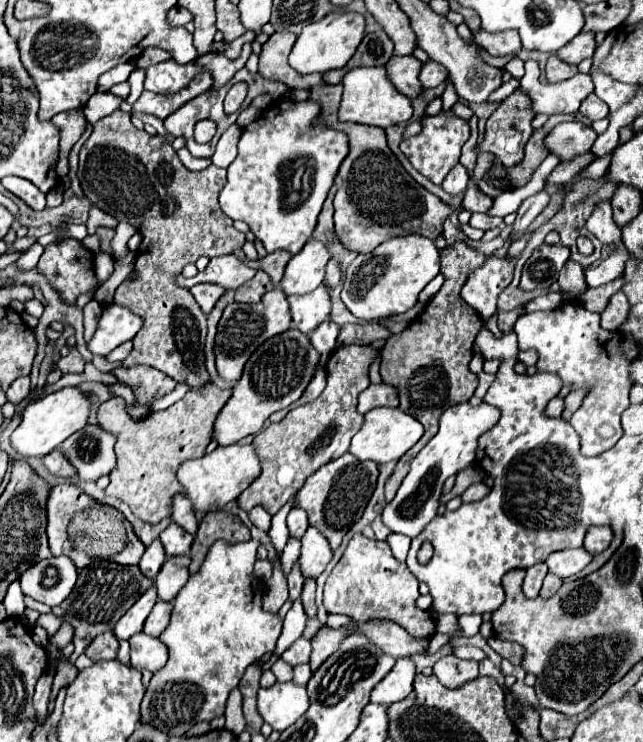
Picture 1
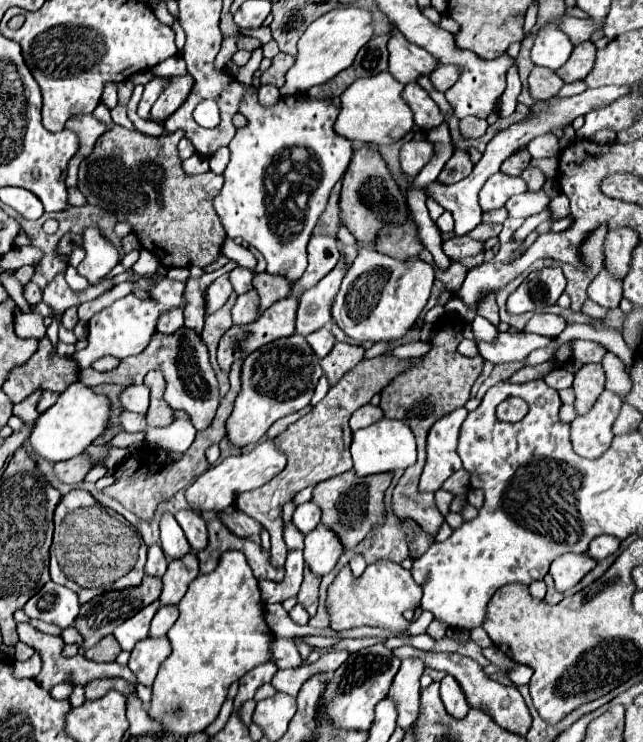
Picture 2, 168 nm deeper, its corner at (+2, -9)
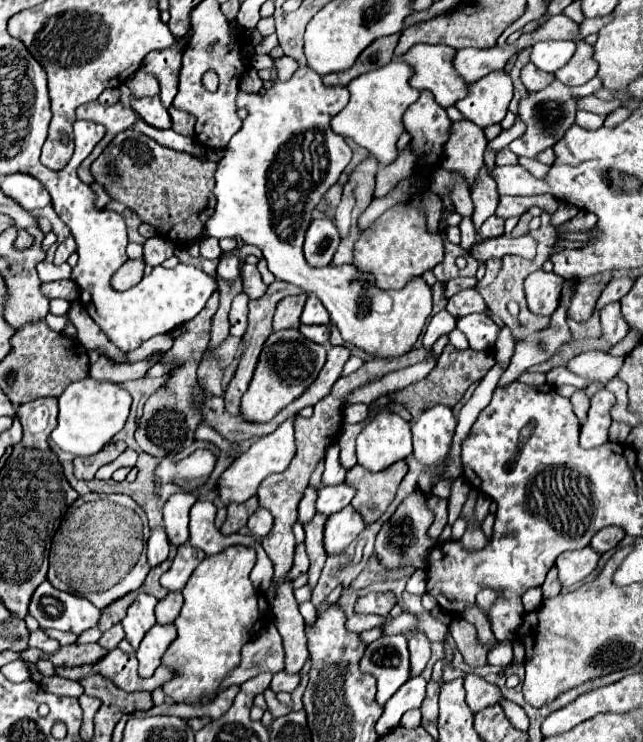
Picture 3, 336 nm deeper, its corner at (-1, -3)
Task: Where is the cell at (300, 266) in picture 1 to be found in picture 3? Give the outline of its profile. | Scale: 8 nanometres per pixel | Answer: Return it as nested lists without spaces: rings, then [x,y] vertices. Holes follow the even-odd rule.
[[[331,217],[313,219],[307,233],[303,253],[311,267],[325,267],[331,263],[333,253],[339,245],[339,231]]]

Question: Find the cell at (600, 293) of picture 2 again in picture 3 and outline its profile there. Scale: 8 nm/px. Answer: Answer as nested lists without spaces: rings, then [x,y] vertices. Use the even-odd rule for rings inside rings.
[[[619,303],[601,311],[601,337],[609,343],[609,347],[617,345],[627,335],[627,323],[619,315]]]

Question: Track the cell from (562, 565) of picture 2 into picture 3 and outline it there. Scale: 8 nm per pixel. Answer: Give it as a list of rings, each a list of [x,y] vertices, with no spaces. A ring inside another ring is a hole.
[[[591,547],[561,553],[555,561],[555,565],[559,569],[561,585],[569,587],[569,585],[583,581],[597,567],[597,561],[599,561],[599,553],[595,553]]]

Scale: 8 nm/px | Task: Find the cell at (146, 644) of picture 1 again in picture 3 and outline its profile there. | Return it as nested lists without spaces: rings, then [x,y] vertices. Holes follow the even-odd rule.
[[[153,625],[137,649],[139,675],[149,677],[161,665],[161,657],[175,639],[175,625]]]

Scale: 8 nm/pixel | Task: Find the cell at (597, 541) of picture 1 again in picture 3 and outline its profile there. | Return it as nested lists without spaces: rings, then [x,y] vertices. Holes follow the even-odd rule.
[[[607,527],[607,529],[599,531],[599,533],[591,539],[591,547],[593,547],[597,553],[605,553],[605,551],[613,549],[623,537],[625,537],[625,531],[623,531],[623,529],[619,529],[619,527]]]

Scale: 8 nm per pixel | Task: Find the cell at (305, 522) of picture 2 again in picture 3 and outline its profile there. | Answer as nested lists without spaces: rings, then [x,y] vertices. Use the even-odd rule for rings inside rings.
[[[347,483],[321,487],[319,497],[317,497],[317,513],[323,511],[325,515],[333,515],[341,511],[343,507],[347,507],[353,497],[355,497],[355,487]]]

